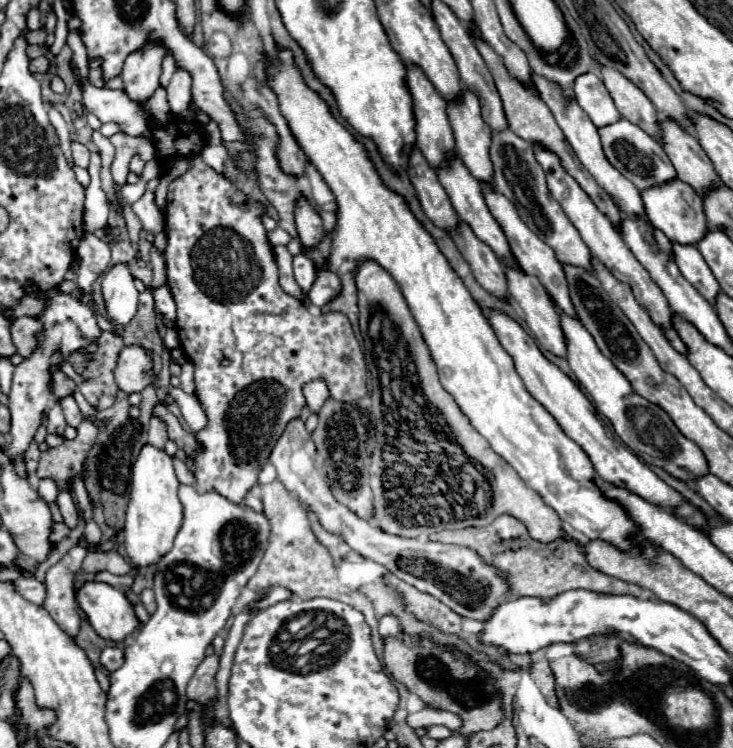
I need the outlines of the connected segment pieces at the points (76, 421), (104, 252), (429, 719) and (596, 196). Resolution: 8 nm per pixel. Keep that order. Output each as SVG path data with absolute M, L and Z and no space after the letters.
M73 396L59 398L59 406L61 406L63 414L65 414L67 424L71 424L71 426L75 426L75 428L77 428L77 426L81 424L81 420L83 420L83 414L81 414L81 410L79 410L77 402L73 400Z
M85 232L85 236L81 238L81 244L77 248L77 256L81 258L77 288L81 294L89 294L93 280L107 270L111 250L109 250L107 242L99 240L91 232Z
M423 708L417 714L409 714L407 724L415 730L423 726L433 726L433 724L447 726L449 730L459 730L459 718L455 718L455 714L447 714L443 710L431 710L431 708Z
M477 38L477 40L475 40L475 46L477 46L479 54L483 56L483 60L485 60L485 64L487 64L487 68L489 68L493 80L495 80L495 86L497 86L497 90L499 90L499 94L501 94L503 108L505 108L505 114L507 114L507 122L511 122L509 128L511 128L519 138L523 138L523 140L527 140L527 142L535 142L535 144L543 146L545 150L557 154L559 160L561 160L563 170L565 170L567 174L571 174L571 176L577 180L577 184L581 186L581 190L595 202L595 206L597 206L597 208L611 220L611 224L619 230L619 228L621 228L621 210L615 206L615 202L611 200L611 196L595 182L595 178L591 178L591 174L587 174L587 170L585 170L585 166L579 162L579 158L575 158L575 152L571 150L571 146L567 146L567 142L565 142L565 138L563 138L563 132L559 130L559 126L555 126L555 118L551 118L551 110L547 110L547 106L543 106L543 100L541 100L541 98L531 98L531 94L527 94L527 90L523 90L523 86L519 86L519 82L515 82L515 78L511 78L511 76L507 74L507 70L503 70L503 62L499 62L499 56L491 50L491 46L487 46L485 40Z

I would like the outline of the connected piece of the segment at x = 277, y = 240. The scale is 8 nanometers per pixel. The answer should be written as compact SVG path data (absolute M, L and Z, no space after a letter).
M275 228L275 230L269 230L267 232L267 238L269 238L269 244L271 246L279 246L279 244L287 244L291 240L291 236L283 230L283 228Z

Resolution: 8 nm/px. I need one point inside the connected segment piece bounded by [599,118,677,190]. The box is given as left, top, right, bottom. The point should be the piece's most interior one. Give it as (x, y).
(638, 156)

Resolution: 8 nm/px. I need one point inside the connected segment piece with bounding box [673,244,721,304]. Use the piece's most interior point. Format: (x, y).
(693, 267)

